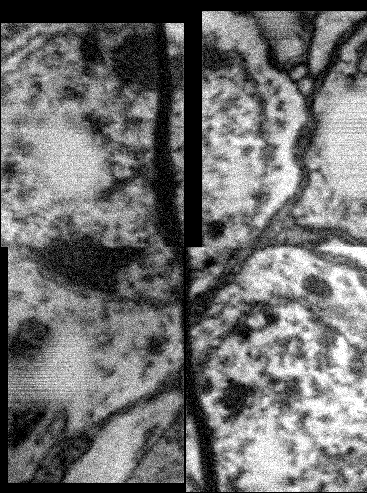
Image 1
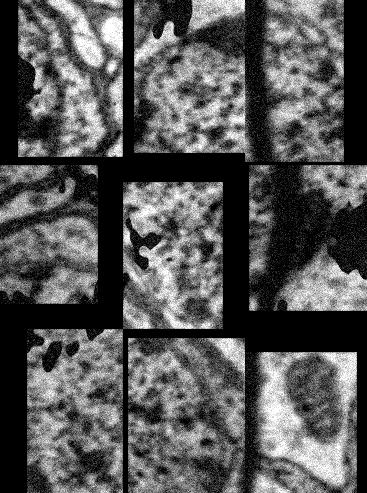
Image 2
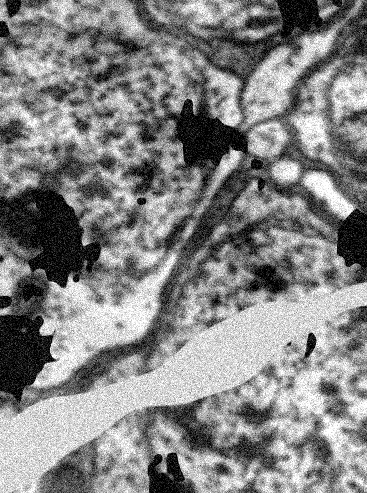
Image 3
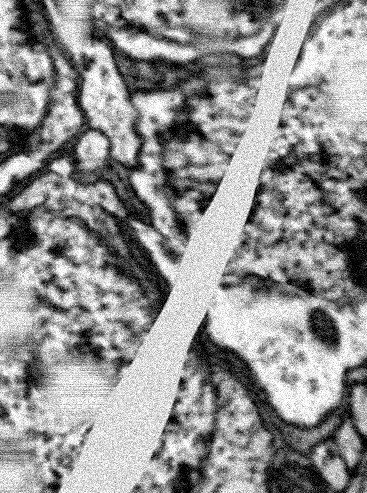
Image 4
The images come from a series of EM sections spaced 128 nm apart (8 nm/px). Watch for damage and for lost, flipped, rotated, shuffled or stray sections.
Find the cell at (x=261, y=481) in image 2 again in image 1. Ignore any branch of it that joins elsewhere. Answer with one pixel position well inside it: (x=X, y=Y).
(x=118, y=448)

